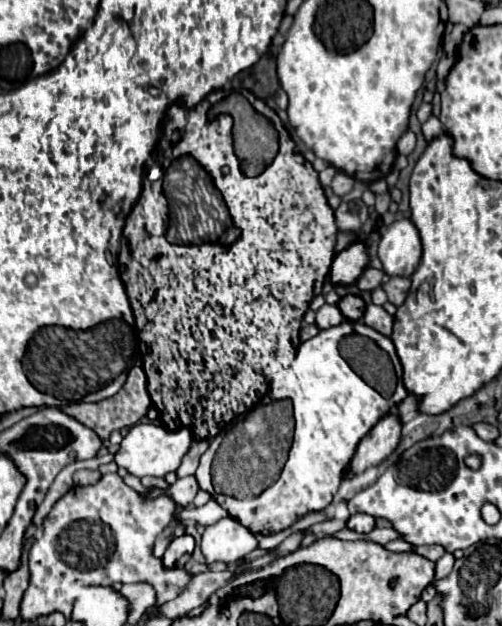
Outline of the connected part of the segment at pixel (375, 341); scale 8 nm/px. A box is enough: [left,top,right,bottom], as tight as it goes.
[195,321,408,538]

